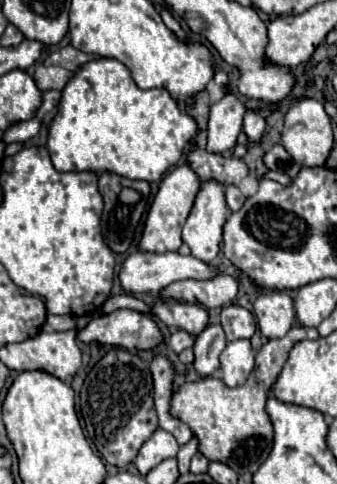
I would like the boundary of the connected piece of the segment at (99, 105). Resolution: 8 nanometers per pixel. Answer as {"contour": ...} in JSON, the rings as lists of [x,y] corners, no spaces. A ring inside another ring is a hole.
{"contour":[[[100,57],[80,65],[62,89],[58,113],[48,129],[48,151],[58,171],[112,171],[128,179],[160,181],[180,161],[194,135],[196,121],[180,109],[166,89],[140,89],[120,61]]]}

